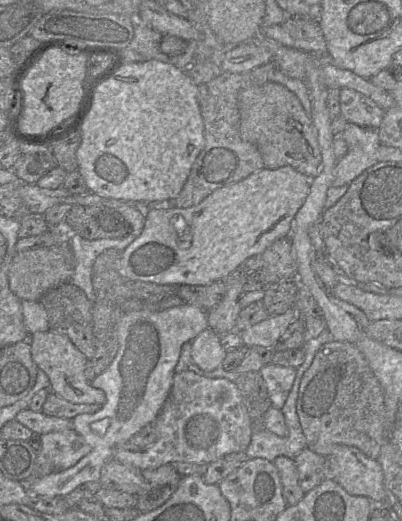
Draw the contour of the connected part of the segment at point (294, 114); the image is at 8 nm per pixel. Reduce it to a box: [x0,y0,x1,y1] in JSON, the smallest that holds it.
[238,81,323,179]

